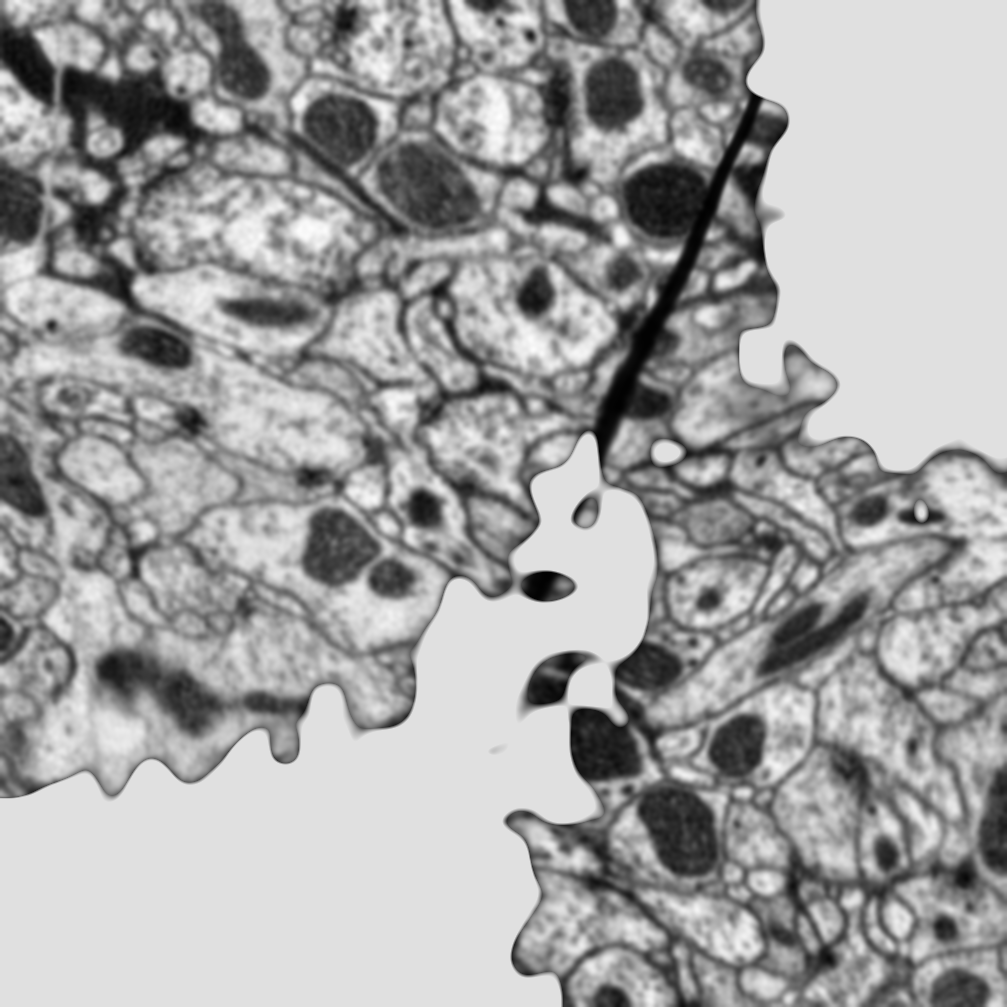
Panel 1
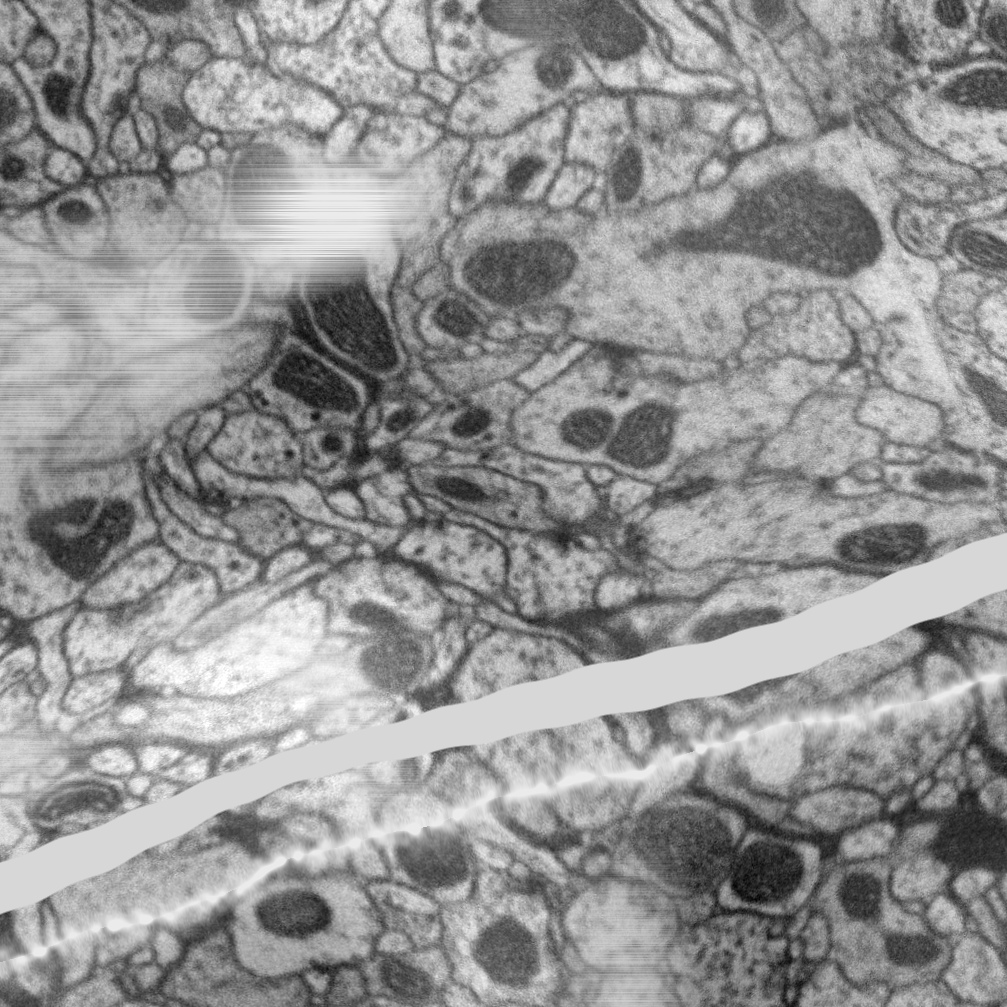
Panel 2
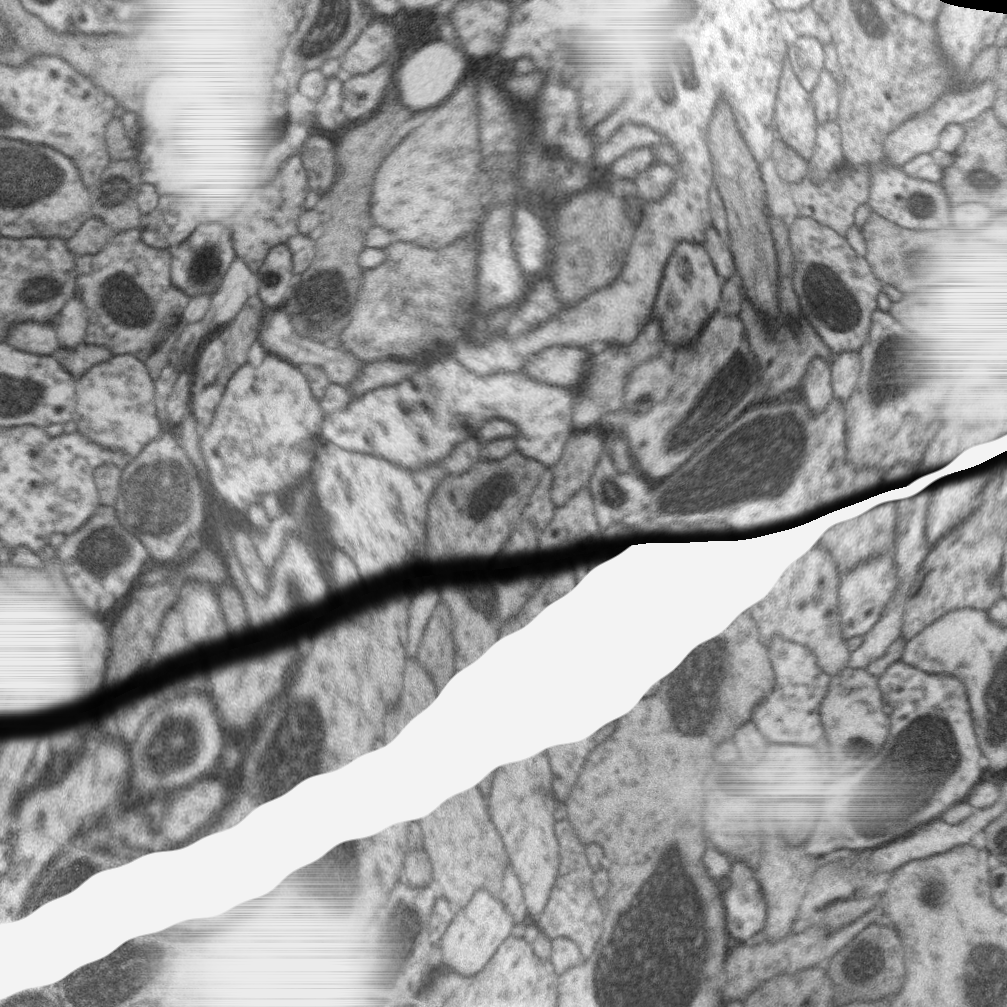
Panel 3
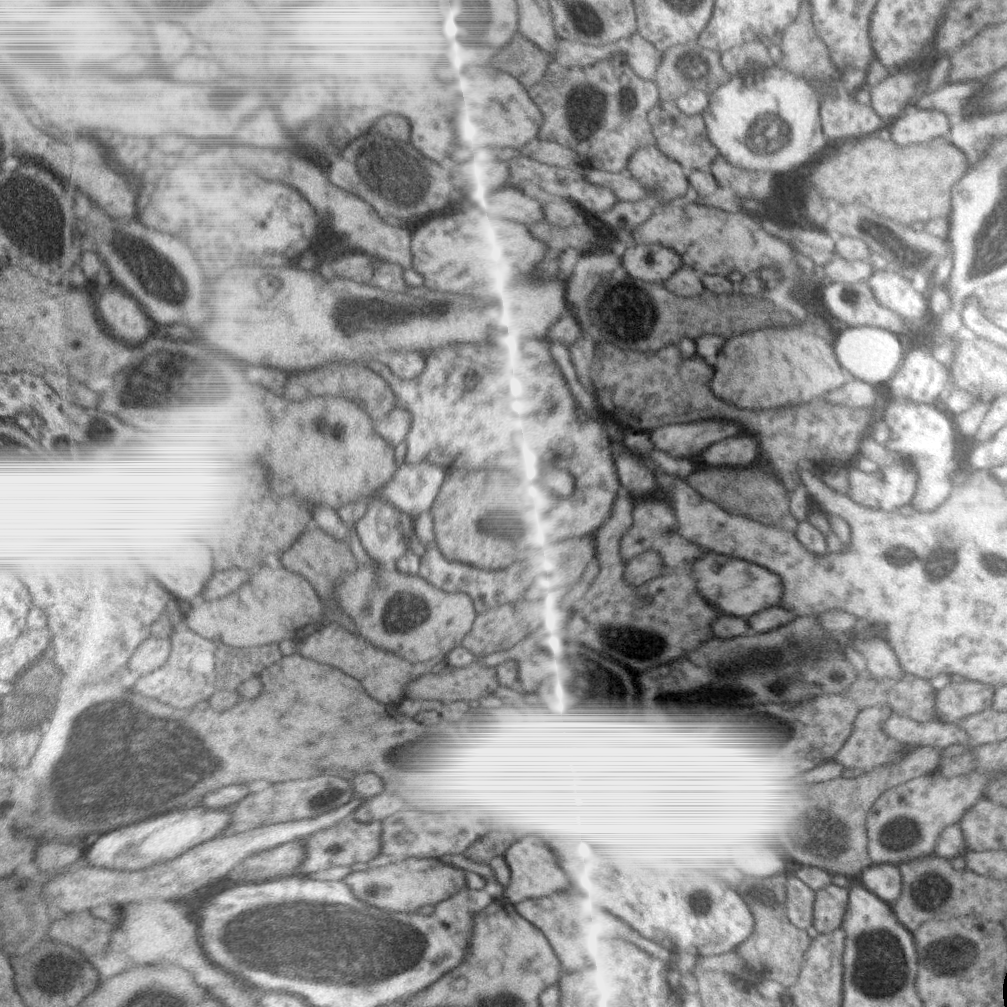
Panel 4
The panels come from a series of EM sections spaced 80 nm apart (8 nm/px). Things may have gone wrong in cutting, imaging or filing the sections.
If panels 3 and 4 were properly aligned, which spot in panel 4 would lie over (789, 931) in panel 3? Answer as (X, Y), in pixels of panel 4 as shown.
(89, 894)

